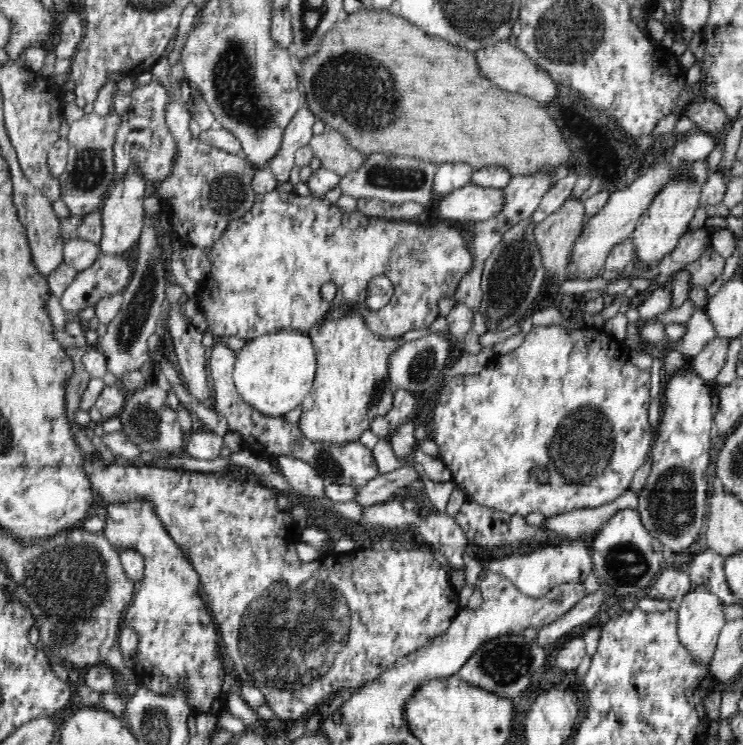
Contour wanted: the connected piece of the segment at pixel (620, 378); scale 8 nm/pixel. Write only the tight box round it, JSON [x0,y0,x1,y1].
[429,325,656,518]

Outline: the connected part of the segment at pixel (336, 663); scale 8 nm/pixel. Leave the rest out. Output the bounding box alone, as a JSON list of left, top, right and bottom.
[84,450,462,726]

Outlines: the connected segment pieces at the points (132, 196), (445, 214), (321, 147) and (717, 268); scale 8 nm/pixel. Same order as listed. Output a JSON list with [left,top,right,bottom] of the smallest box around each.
[[99,170,149,255],[438,185,503,224],[309,128,367,178],[684,244,725,287]]

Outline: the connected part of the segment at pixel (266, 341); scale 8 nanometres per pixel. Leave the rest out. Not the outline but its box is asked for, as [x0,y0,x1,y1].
[233,330,317,417]

